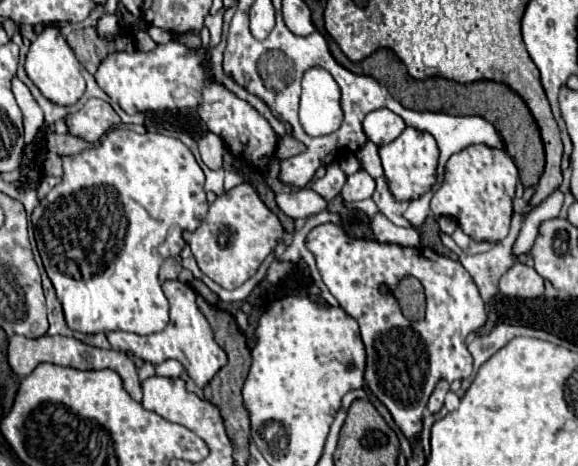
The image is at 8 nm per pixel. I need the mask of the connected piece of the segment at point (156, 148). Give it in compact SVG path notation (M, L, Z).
M113 129L109 131L99 145L85 149L77 155L71 157L63 157L63 179L59 185L55 185L47 197L35 207L33 215L31 215L31 223L35 229L35 241L37 241L37 249L41 253L45 271L57 291L57 299L63 305L63 313L65 313L65 321L67 327L79 333L87 333L87 335L97 335L97 333L109 333L109 331L129 331L129 333L137 333L137 335L151 335L157 333L161 329L167 327L169 321L169 303L167 297L161 291L161 281L159 281L159 269L163 265L165 259L179 255L177 251L185 247L185 241L181 237L181 233L175 231L185 231L191 229L195 231L201 221L207 215L207 199L205 199L205 189L203 189L203 169L197 165L193 153L189 151L187 145L183 145L179 139L173 137L165 137L159 133L133 133L133 131L125 131L125 129Z

